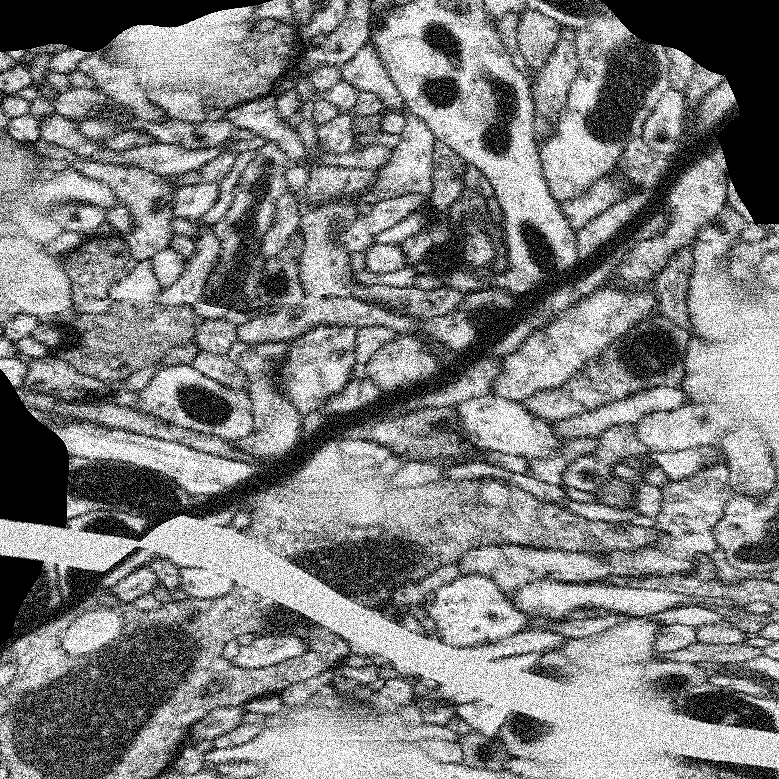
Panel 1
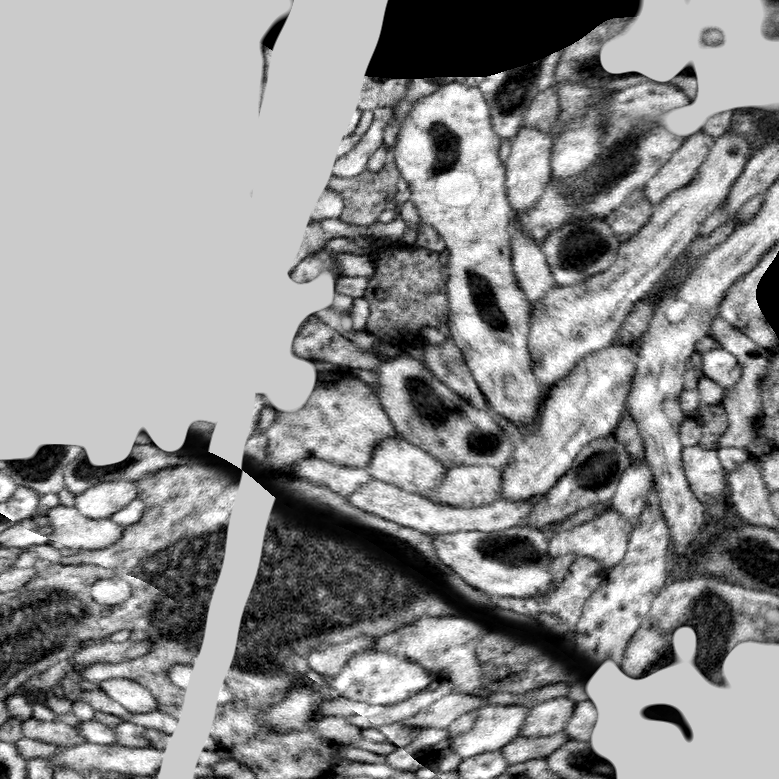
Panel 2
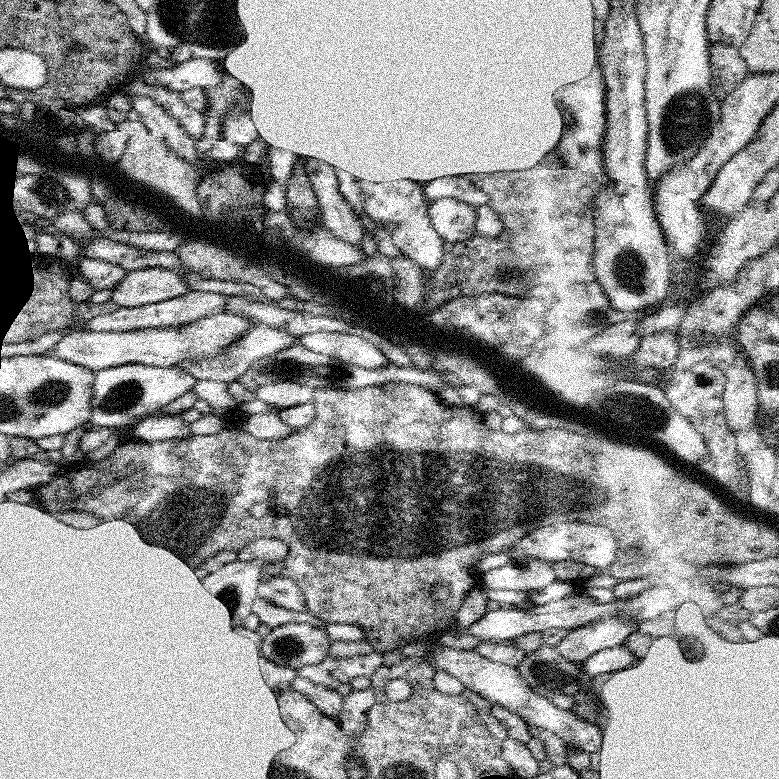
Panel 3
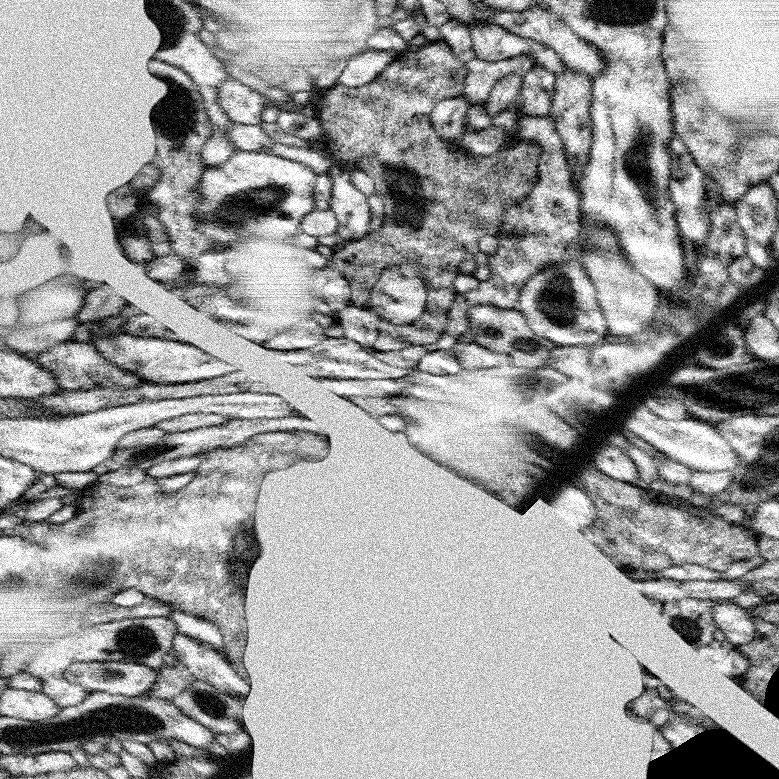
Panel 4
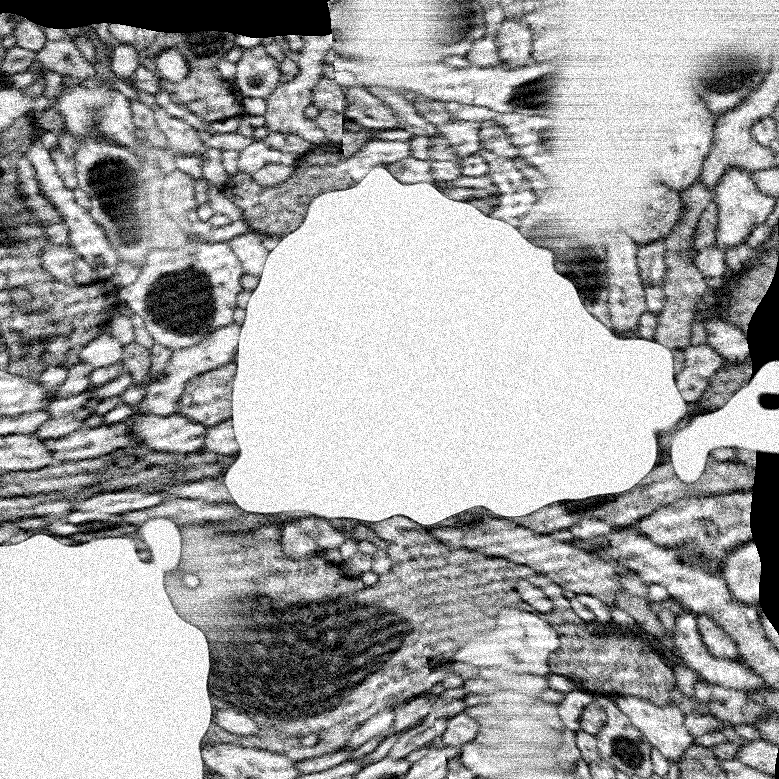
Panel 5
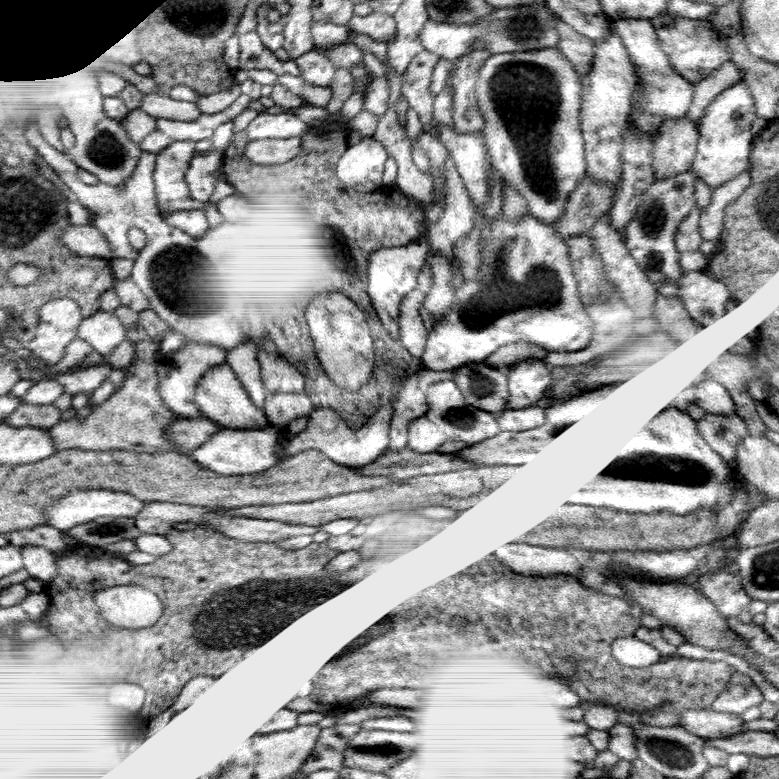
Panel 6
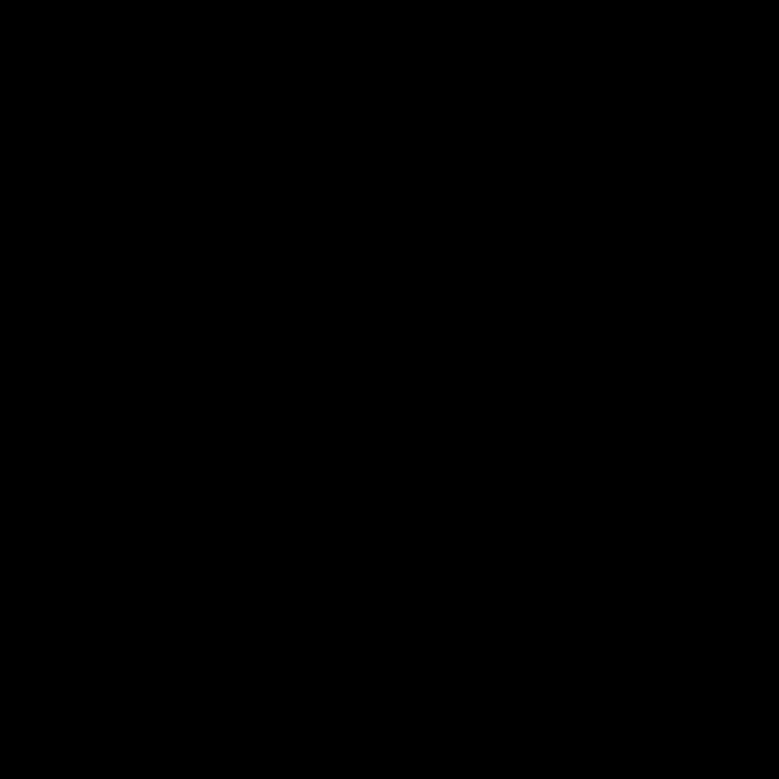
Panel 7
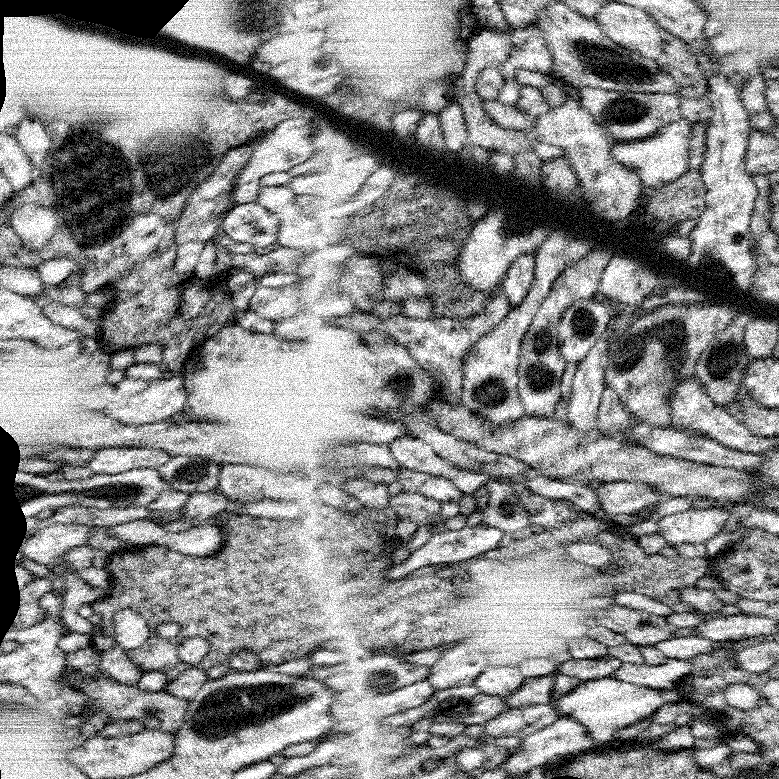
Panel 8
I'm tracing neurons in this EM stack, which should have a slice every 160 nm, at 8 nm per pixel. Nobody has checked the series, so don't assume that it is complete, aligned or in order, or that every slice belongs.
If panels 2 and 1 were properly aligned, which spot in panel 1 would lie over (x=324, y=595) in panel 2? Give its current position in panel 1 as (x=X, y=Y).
(x=397, y=566)

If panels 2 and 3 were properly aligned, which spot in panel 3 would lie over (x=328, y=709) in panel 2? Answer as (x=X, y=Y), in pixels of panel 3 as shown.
(x=446, y=576)

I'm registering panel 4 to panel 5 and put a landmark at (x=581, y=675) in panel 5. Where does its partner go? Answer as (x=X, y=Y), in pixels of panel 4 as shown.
(x=622, y=560)

